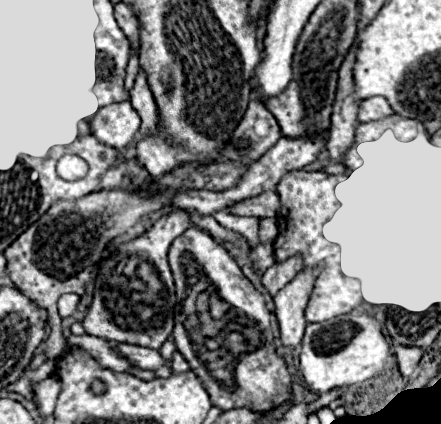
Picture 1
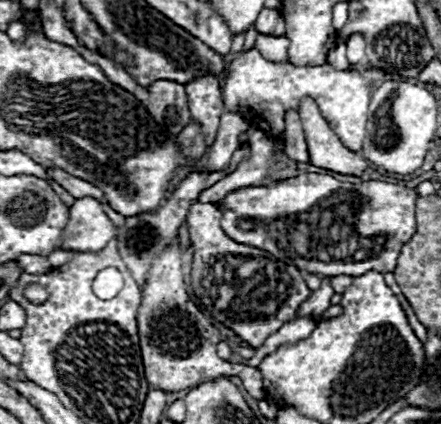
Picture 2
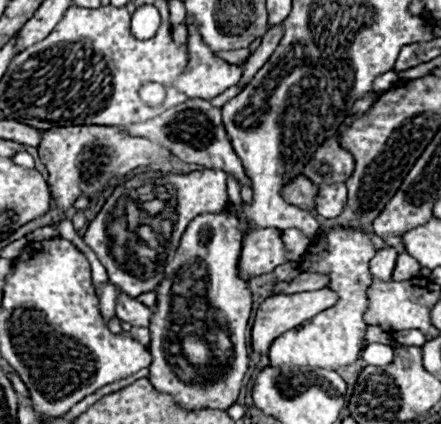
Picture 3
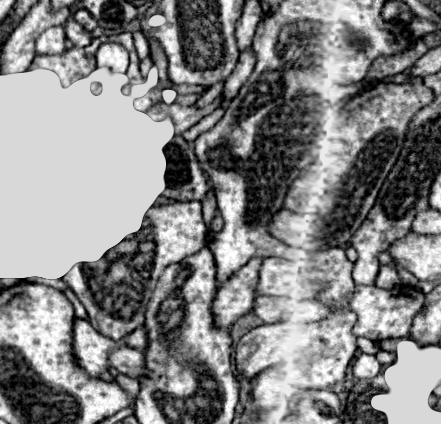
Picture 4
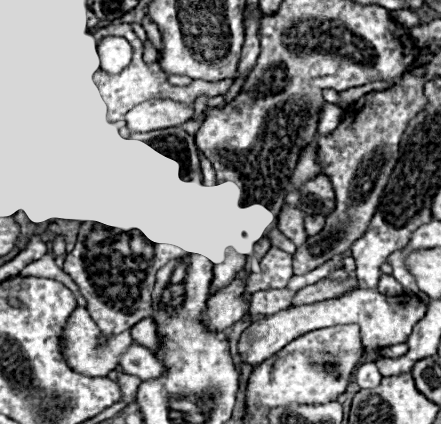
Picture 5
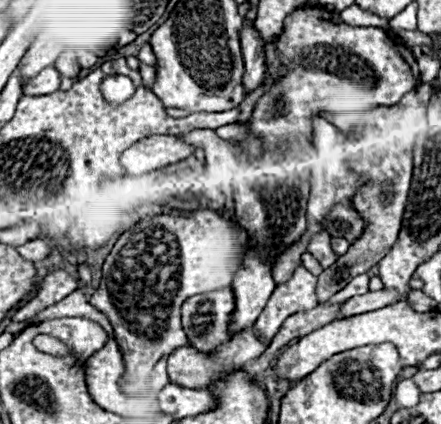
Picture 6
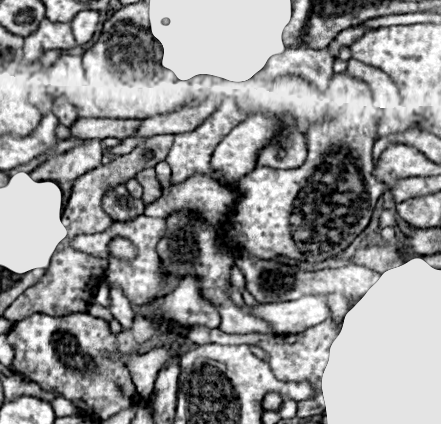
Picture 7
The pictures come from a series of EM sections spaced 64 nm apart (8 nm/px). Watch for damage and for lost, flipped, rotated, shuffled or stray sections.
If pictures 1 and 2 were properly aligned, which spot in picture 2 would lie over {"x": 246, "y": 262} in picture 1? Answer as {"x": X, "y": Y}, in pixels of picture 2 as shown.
{"x": 272, "y": 174}

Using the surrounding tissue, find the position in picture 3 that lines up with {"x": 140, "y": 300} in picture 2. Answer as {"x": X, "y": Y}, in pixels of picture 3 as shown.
{"x": 133, "y": 125}

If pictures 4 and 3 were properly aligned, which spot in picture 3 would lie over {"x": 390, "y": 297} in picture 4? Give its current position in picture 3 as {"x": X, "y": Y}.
{"x": 408, "y": 287}

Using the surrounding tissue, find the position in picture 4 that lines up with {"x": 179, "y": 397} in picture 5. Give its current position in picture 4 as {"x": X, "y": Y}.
{"x": 179, "y": 404}

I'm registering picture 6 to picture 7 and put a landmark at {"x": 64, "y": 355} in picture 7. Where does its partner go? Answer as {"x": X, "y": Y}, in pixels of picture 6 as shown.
{"x": 362, "y": 69}

